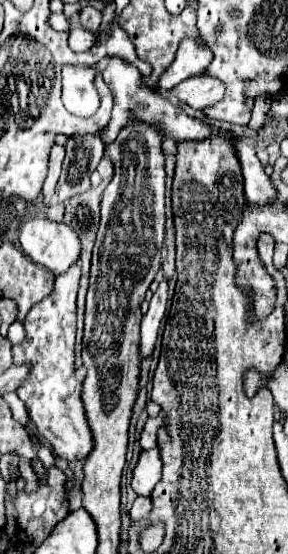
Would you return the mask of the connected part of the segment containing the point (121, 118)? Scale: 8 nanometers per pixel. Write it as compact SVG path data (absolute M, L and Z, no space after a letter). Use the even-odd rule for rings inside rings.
M103 57L97 65L95 65L95 71L103 75L107 87L111 89L113 97L115 97L115 107L113 107L113 117L109 121L109 125L105 127L105 131L101 133L101 139L103 143L111 143L117 135L119 135L119 129L123 129L127 123L129 123L129 117L135 117L135 119L141 119L145 123L151 123L153 127L161 129L161 133L165 137L171 137L173 141L193 141L193 139L205 139L209 133L211 133L211 127L205 125L203 121L199 119L193 119L189 117L187 113L179 111L169 99L165 99L161 93L155 93L147 87L141 85L139 81L139 71L137 67L133 67L131 63L125 63L125 59L121 57Z

